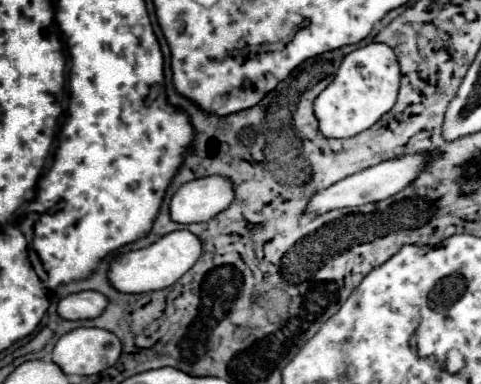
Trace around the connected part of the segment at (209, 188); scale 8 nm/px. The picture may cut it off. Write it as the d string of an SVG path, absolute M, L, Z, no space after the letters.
M210 175L182 185L170 203L170 217L176 223L202 223L234 203L234 185L226 177Z

